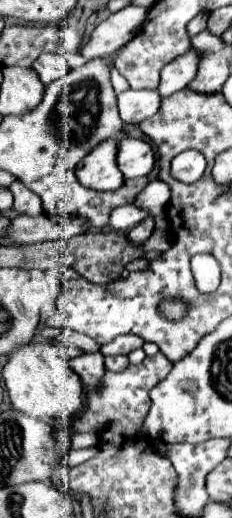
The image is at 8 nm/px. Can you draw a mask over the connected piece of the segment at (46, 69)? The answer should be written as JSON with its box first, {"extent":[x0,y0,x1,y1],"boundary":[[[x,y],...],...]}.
{"extent":[32,53,68,86],"boundary":[[[44,53],[44,55],[40,55],[40,59],[36,59],[36,63],[32,63],[32,69],[38,73],[40,81],[46,86],[48,83],[52,83],[52,81],[66,75],[68,63],[62,55]]]}

